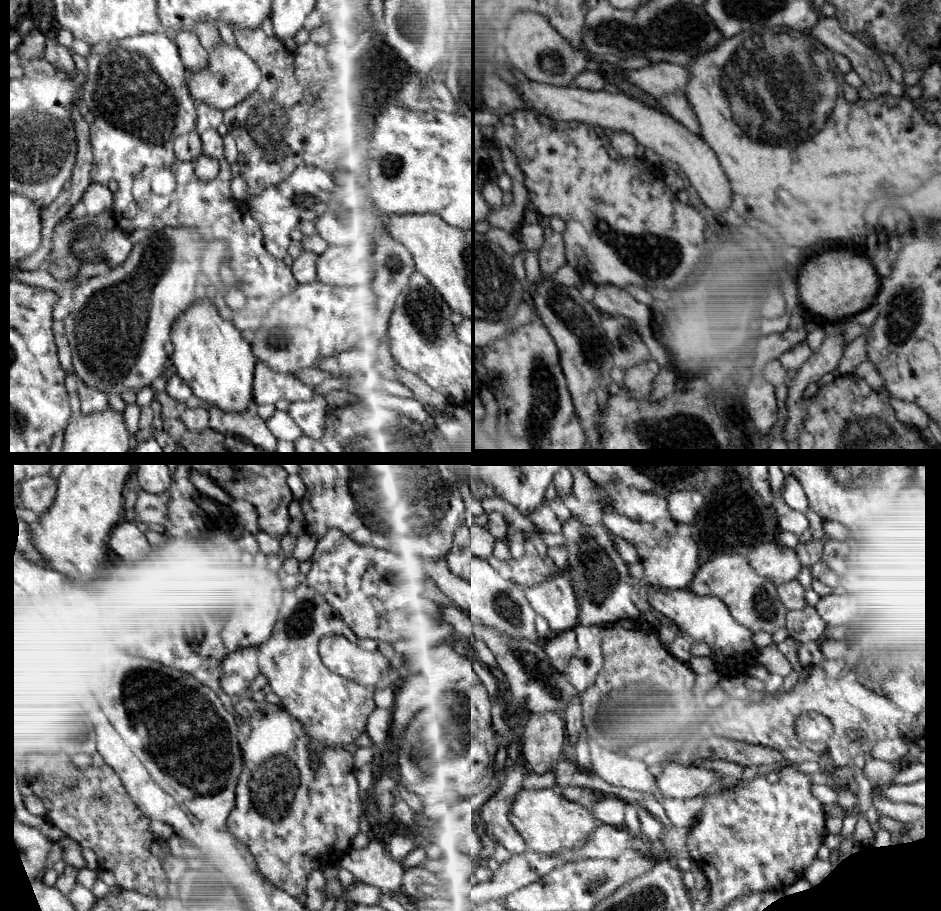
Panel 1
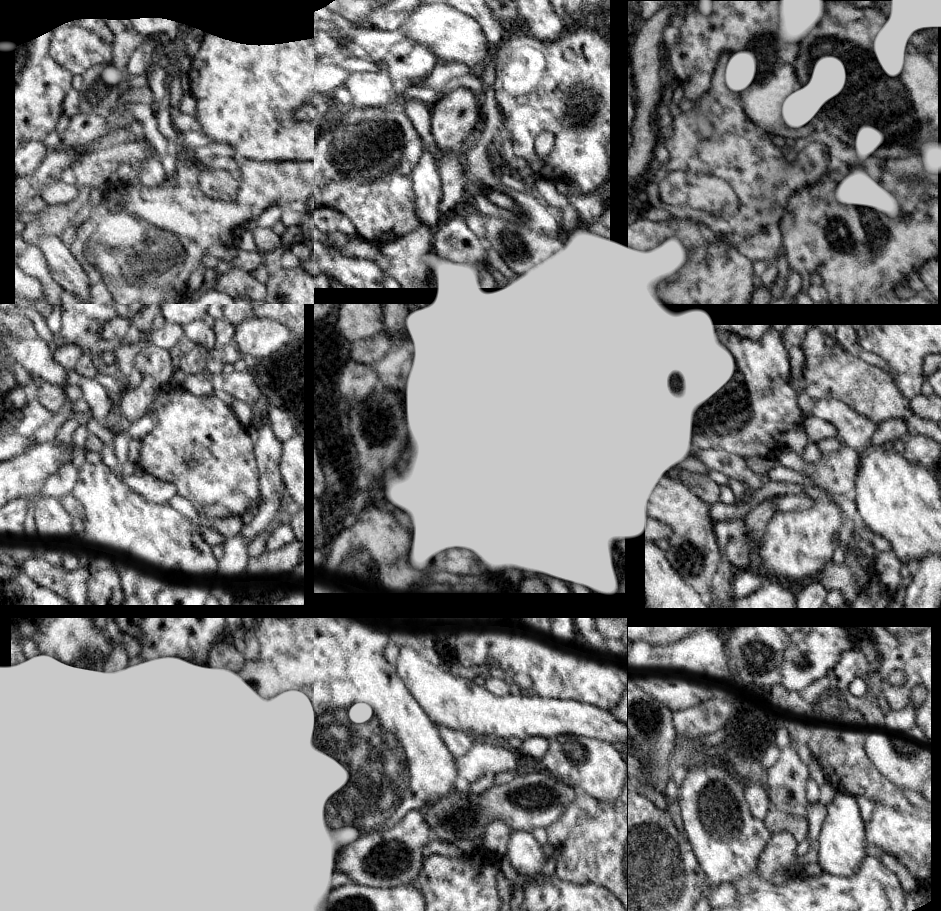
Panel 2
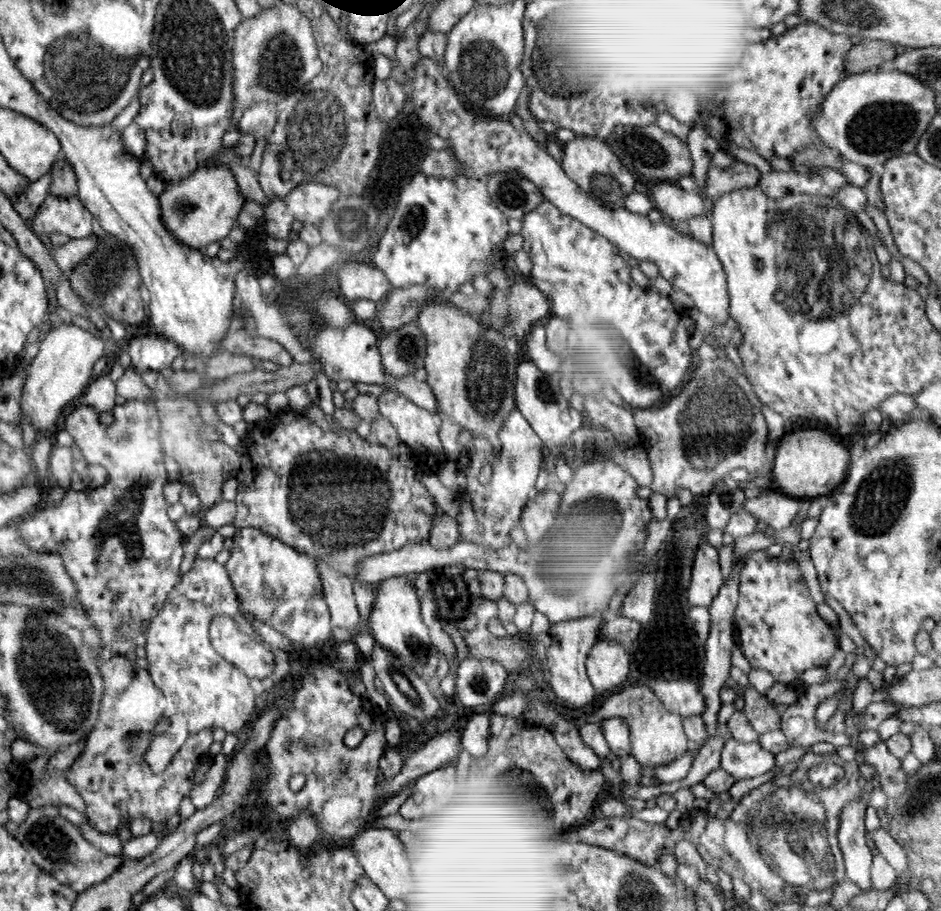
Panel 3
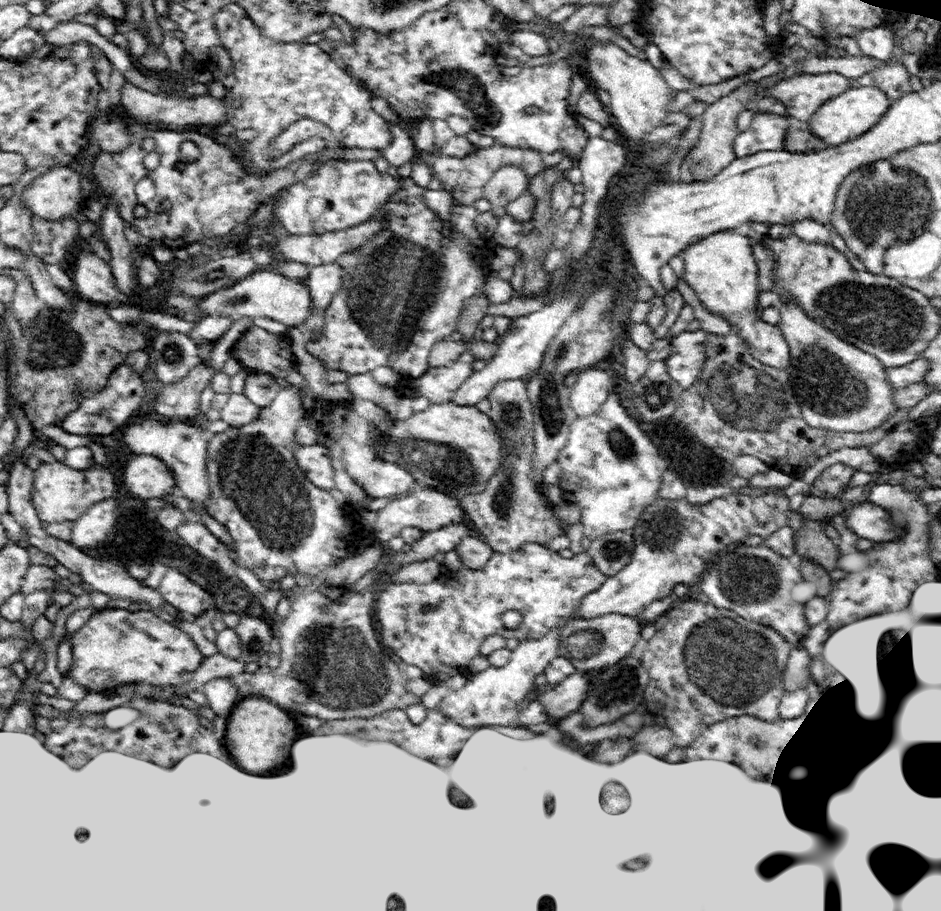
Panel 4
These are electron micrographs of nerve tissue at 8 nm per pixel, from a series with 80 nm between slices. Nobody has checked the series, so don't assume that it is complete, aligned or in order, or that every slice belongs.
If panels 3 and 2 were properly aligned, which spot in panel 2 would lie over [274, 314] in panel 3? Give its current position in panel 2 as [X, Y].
[825, 543]

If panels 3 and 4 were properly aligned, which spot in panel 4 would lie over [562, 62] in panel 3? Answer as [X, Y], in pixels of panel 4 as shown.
[722, 650]

